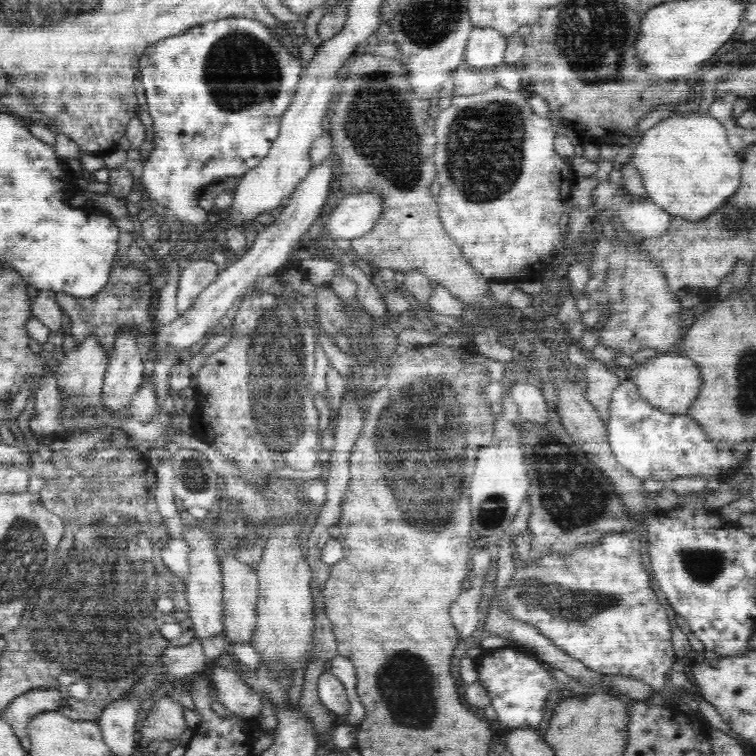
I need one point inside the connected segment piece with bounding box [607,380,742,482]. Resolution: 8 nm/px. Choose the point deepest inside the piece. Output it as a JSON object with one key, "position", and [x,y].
{"position":[650,443]}

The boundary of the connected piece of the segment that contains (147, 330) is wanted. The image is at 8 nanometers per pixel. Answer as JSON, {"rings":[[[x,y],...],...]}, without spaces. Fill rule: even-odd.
{"rings":[[[114,265],[108,284],[95,296],[78,298],[66,293],[56,292],[56,301],[66,316],[71,320],[71,335],[76,344],[84,342],[88,337],[96,337],[104,351],[109,354],[114,347],[114,339],[122,329],[132,329],[138,336],[153,335],[157,330],[153,315],[149,314],[150,306],[158,306],[158,296],[152,287],[152,273],[145,268],[134,268],[129,265],[121,267]]]}

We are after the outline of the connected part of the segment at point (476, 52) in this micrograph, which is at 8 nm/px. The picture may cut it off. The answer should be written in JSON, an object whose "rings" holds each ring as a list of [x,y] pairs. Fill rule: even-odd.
{"rings":[[[491,27],[472,30],[468,37],[464,63],[472,68],[490,68],[504,59],[508,37]]]}

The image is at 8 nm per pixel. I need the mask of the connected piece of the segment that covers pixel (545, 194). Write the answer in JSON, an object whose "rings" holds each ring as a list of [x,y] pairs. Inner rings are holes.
{"rings":[[[492,88],[480,94],[453,96],[446,109],[435,118],[437,138],[434,163],[436,180],[442,185],[435,198],[439,219],[446,233],[460,247],[466,260],[488,280],[537,280],[550,268],[560,248],[560,218],[577,180],[570,163],[565,163],[554,147],[553,122],[532,111],[523,92]]]}

